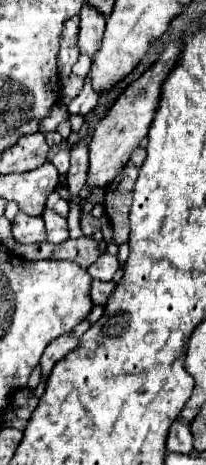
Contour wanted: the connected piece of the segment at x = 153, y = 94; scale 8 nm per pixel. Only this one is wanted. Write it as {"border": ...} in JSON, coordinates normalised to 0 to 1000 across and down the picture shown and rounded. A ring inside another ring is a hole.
{"border":[[[869,90],[820,95],[782,112],[762,133],[714,155],[694,155],[655,176],[636,176],[578,202],[558,224],[529,232],[519,249],[471,262],[461,284],[432,301],[432,374],[413,391],[422,404],[442,409],[471,400],[510,404],[578,374],[578,366],[617,353],[617,340],[675,314],[675,305],[714,292],[714,280],[733,271],[733,258],[752,249],[762,219],[772,219],[772,181],[791,163],[820,159],[820,146],[850,138],[850,125],[869,125]]]}

